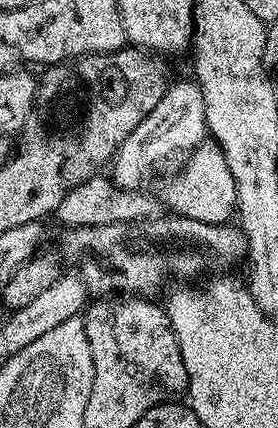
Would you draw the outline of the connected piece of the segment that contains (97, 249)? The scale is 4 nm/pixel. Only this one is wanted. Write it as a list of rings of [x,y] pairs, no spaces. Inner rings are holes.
[[[176,213],[168,214],[159,220],[71,227],[63,232],[65,232],[63,240],[59,243],[60,249],[63,250],[62,258],[64,260],[67,258],[69,262],[79,266],[77,268],[79,278],[87,286],[88,292],[95,297],[107,297],[112,293],[130,293],[135,297],[151,297],[170,275],[199,275],[206,267],[211,270],[211,273],[215,273],[220,269],[231,269],[234,263],[242,264],[247,258],[247,239],[238,226],[193,221]]]

